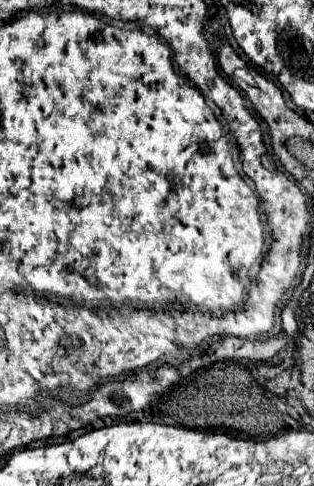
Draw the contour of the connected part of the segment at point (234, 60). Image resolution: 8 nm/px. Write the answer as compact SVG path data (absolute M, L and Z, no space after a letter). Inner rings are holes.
M223 45L223 47L219 49L219 65L221 65L221 69L223 69L229 77L233 77L235 69L247 67L247 63L245 63L229 45Z

